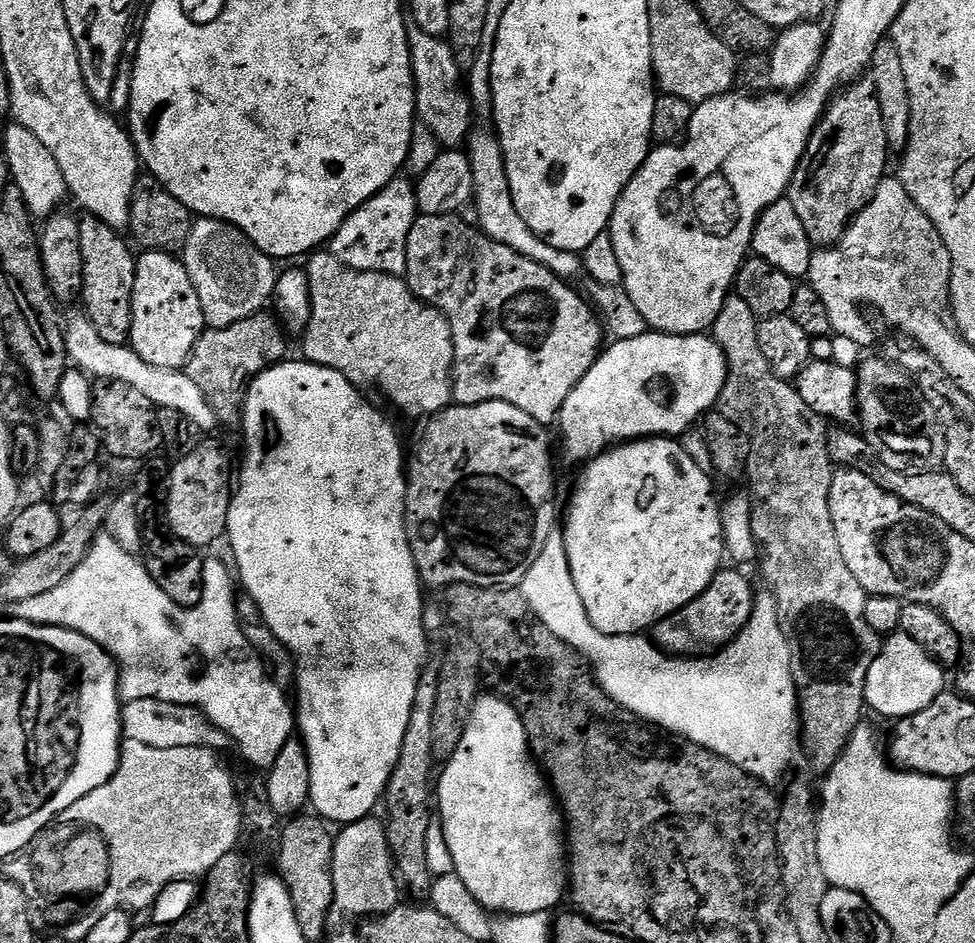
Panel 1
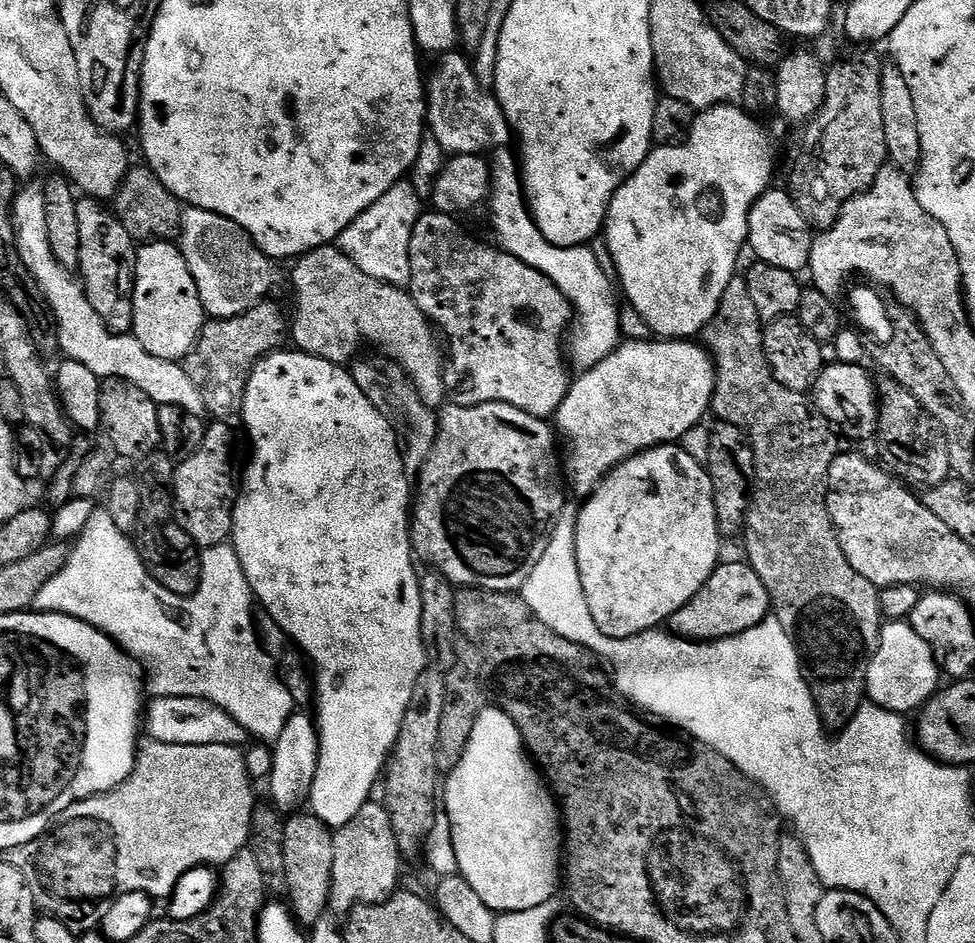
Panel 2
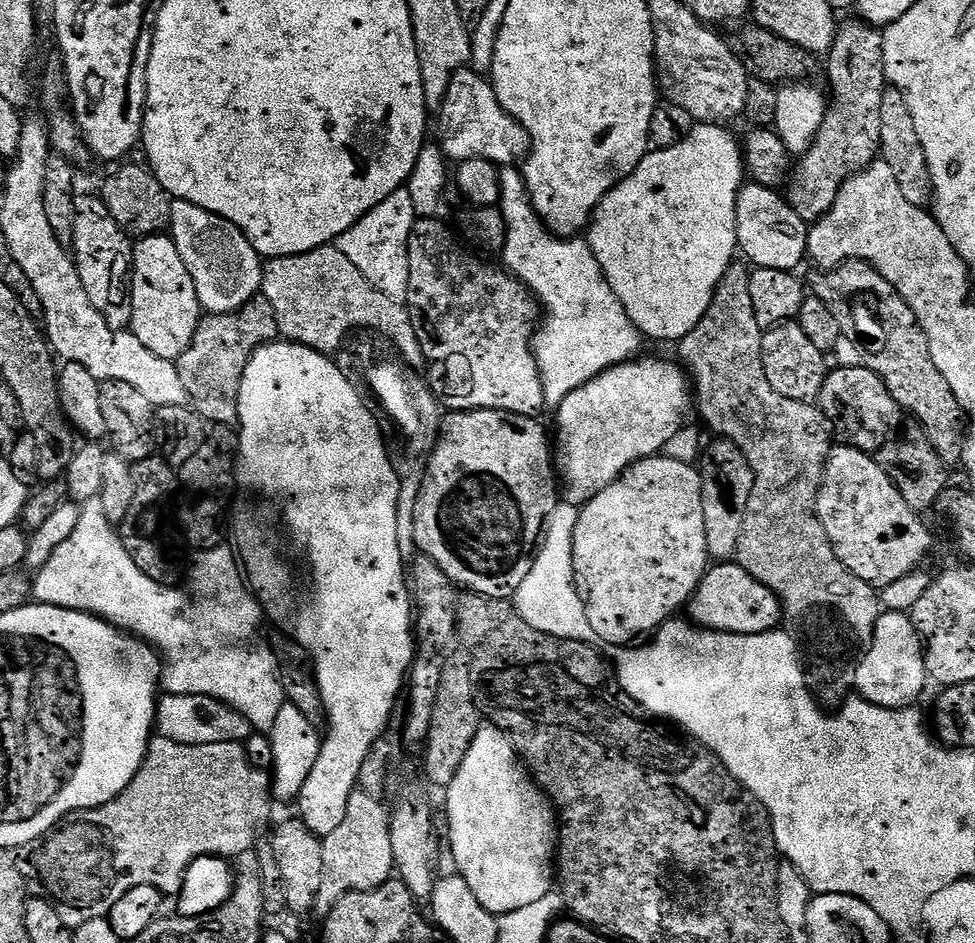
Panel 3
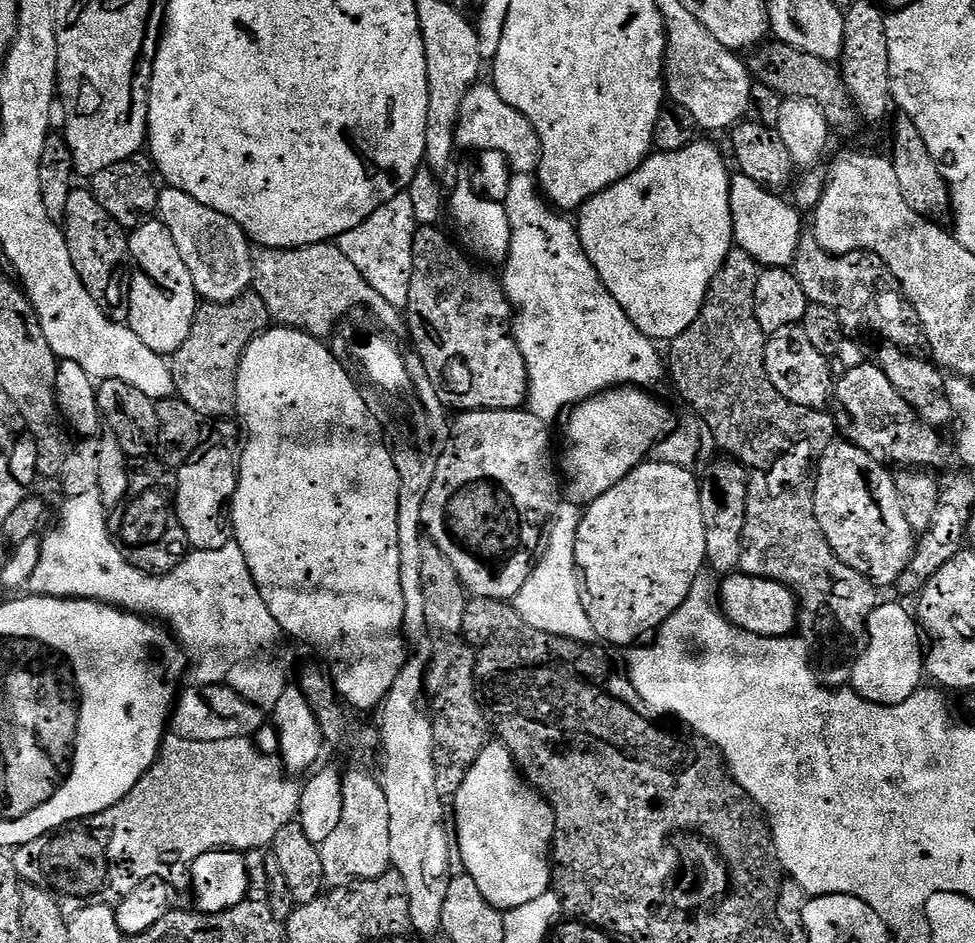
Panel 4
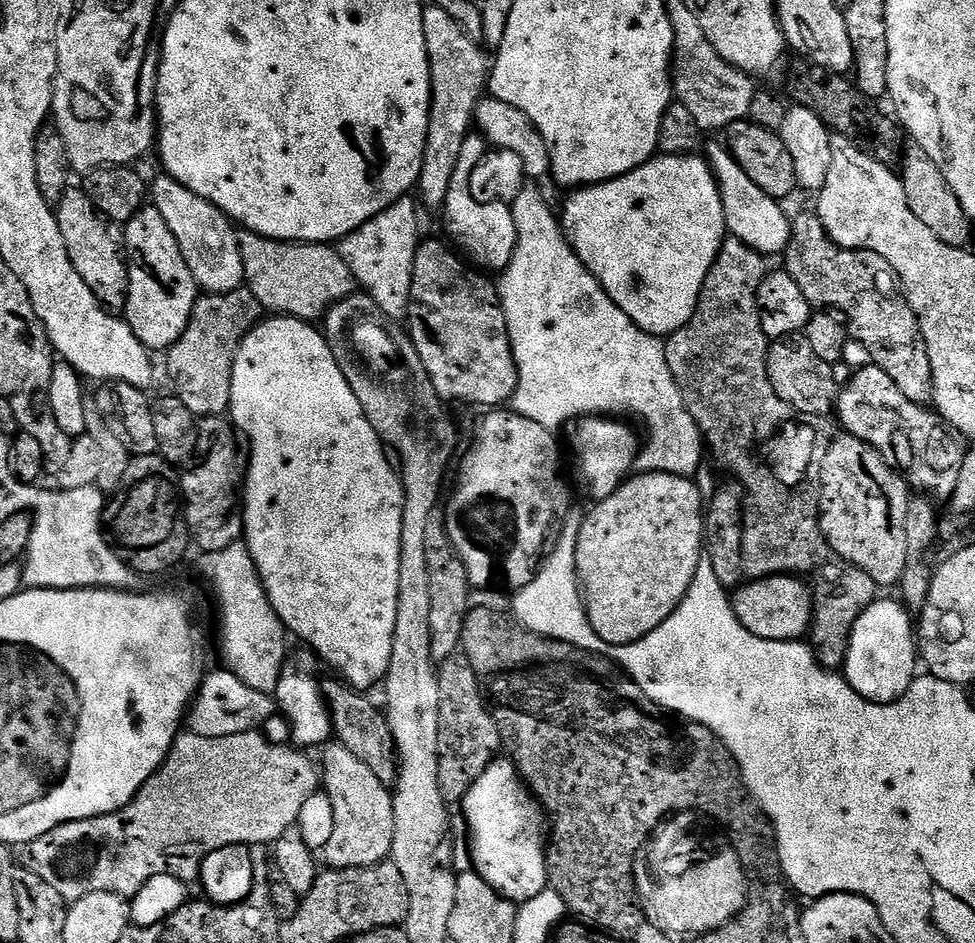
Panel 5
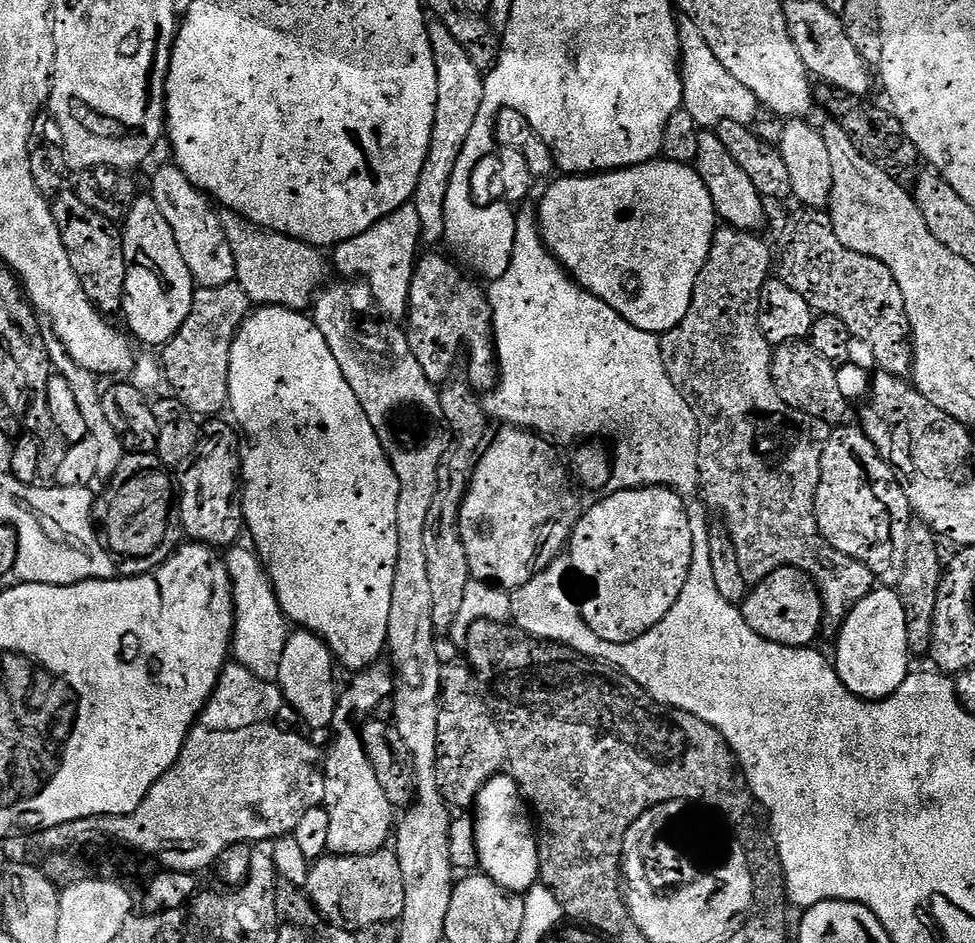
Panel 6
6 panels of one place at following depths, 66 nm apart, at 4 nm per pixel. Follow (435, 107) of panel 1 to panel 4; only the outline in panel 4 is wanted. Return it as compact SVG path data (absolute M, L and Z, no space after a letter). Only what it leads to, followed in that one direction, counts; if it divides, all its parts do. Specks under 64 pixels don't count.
M478 82L469 88L461 103L460 116L455 130L457 147L462 151L474 150L475 153L496 151L508 161L514 174L533 175L541 160L541 140L538 138L534 124L528 116L514 110L498 94L495 85Z

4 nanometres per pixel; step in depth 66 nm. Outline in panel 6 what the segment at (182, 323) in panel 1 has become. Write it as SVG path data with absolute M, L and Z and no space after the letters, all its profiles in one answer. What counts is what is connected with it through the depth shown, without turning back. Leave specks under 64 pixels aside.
M137 195L128 212L128 219L123 221L122 239L126 262L122 317L124 316L125 322L128 323L127 331L133 337L136 335L144 344L167 345L168 341L178 334L182 322L186 322L198 285L190 274L190 266L186 266L186 258L182 258L182 250L178 250L178 242L174 242L174 230L170 230L170 222L162 218L162 210L158 210L158 202L154 202L151 195Z

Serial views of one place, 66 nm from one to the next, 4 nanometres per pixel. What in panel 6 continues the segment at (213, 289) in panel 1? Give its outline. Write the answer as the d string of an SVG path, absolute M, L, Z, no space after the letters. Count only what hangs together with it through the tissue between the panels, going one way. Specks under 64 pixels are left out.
M175 166L160 168L153 174L150 195L154 202L158 202L162 218L170 222L170 230L174 230L174 242L178 242L178 250L182 250L182 258L186 258L186 266L190 266L190 274L197 285L201 288L218 287L235 281L234 250L230 250L226 230L222 230L220 212L214 207L213 201L194 187L186 174L182 174L182 170Z

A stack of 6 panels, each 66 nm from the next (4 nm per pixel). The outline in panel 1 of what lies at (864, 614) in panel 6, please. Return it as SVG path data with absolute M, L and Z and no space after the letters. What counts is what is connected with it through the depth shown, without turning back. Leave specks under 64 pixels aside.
M909 634L889 635L868 666L862 685L865 705L871 711L873 708L878 715L891 718L918 714L945 691L944 672L942 665L921 646L916 637Z

